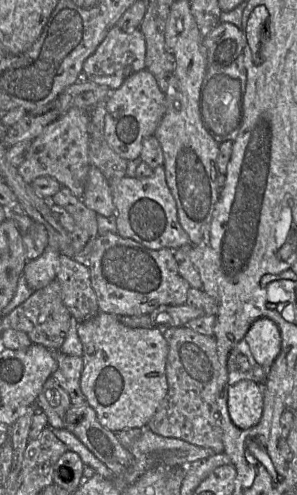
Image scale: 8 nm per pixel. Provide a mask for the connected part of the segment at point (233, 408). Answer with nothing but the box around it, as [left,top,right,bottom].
[228,380,264,429]

